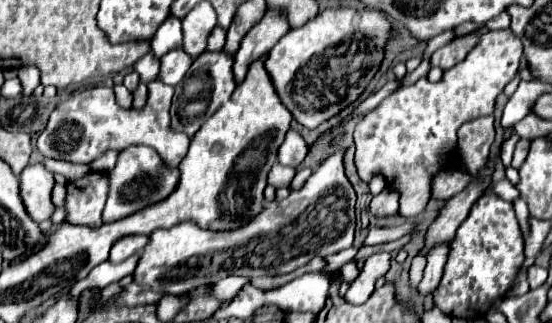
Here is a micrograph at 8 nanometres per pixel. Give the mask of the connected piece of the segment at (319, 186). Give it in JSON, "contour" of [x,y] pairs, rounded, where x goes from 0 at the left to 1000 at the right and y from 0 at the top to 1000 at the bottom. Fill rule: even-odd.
{"contour":[[[621,467],[592,486],[542,591],[502,622],[480,622],[476,653],[447,697],[418,715],[364,709],[332,684],[310,709],[274,728],[270,765],[255,783],[245,833],[245,876],[266,876],[310,913],[328,913],[371,876],[393,876],[411,851],[513,851],[556,820],[567,796],[592,796],[639,759],[643,721],[643,591],[625,548]]]}

